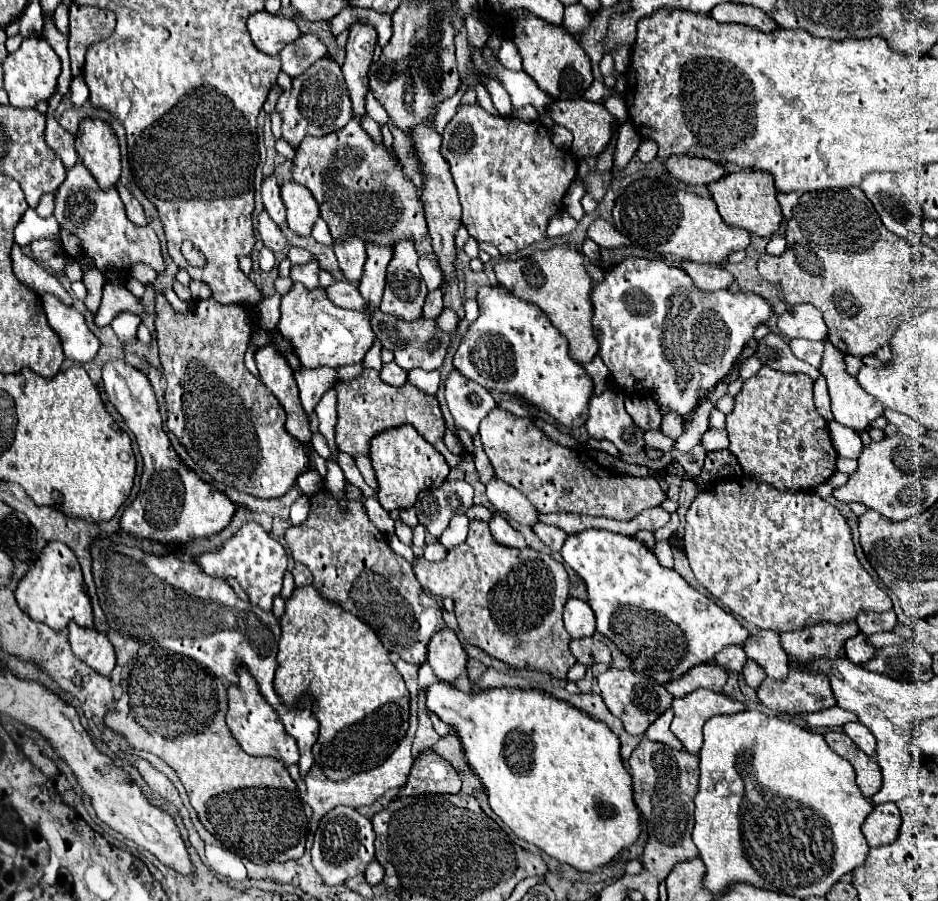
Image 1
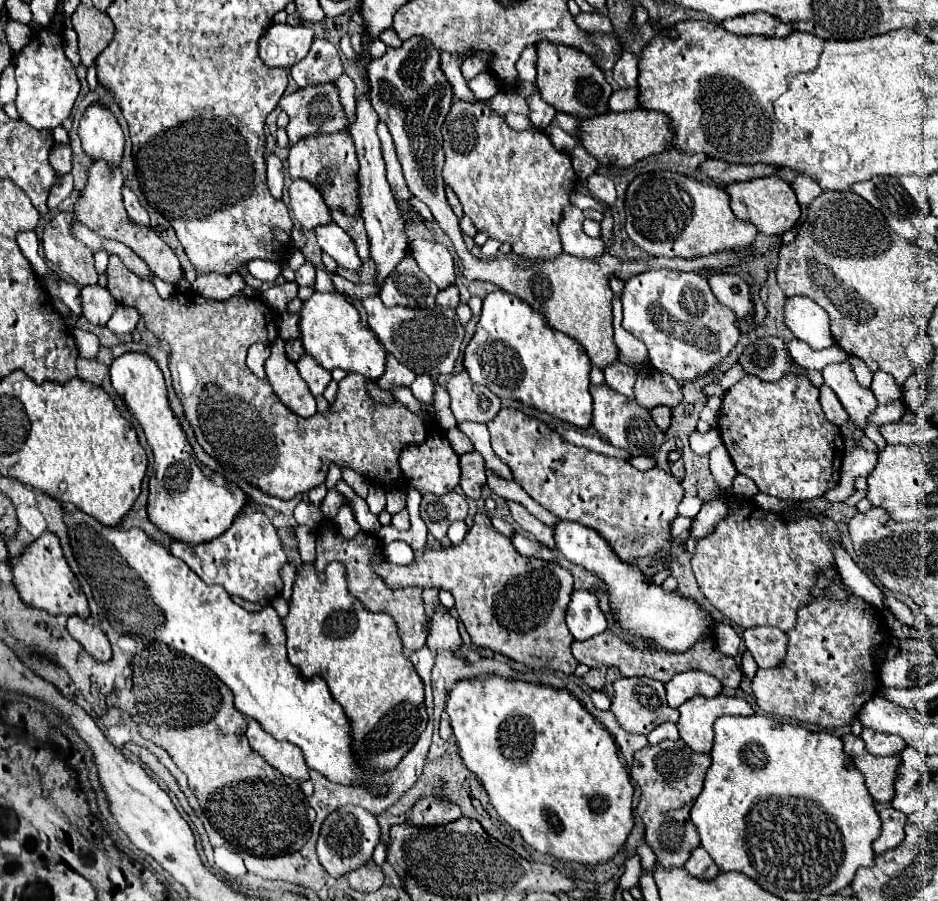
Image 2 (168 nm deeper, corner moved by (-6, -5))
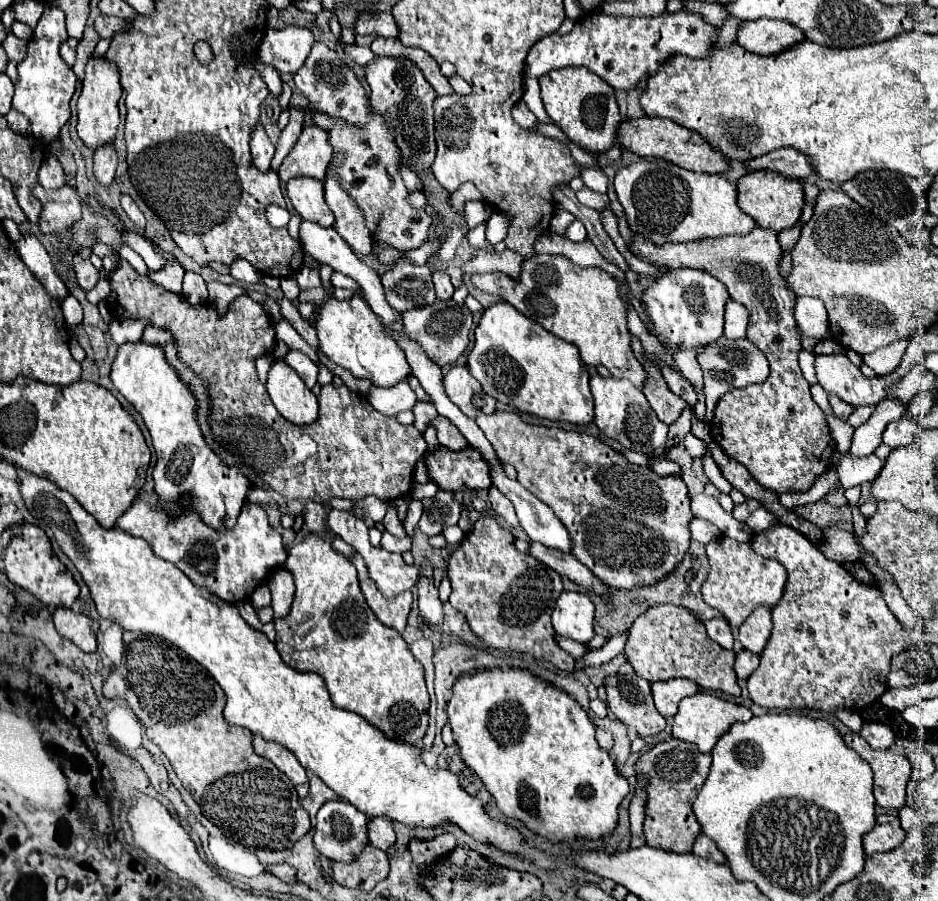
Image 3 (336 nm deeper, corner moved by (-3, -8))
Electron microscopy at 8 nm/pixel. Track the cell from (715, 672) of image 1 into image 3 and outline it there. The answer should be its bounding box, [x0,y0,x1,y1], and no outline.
[652,678,700,718]

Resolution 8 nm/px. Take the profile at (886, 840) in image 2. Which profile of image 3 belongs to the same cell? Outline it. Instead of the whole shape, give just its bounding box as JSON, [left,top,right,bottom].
[864,814,906,856]

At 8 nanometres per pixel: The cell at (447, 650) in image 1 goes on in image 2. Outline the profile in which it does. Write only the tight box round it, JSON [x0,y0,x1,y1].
[427,603,461,651]

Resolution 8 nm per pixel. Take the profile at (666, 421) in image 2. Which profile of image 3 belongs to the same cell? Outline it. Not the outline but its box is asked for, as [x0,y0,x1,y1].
[630,334,686,426]

